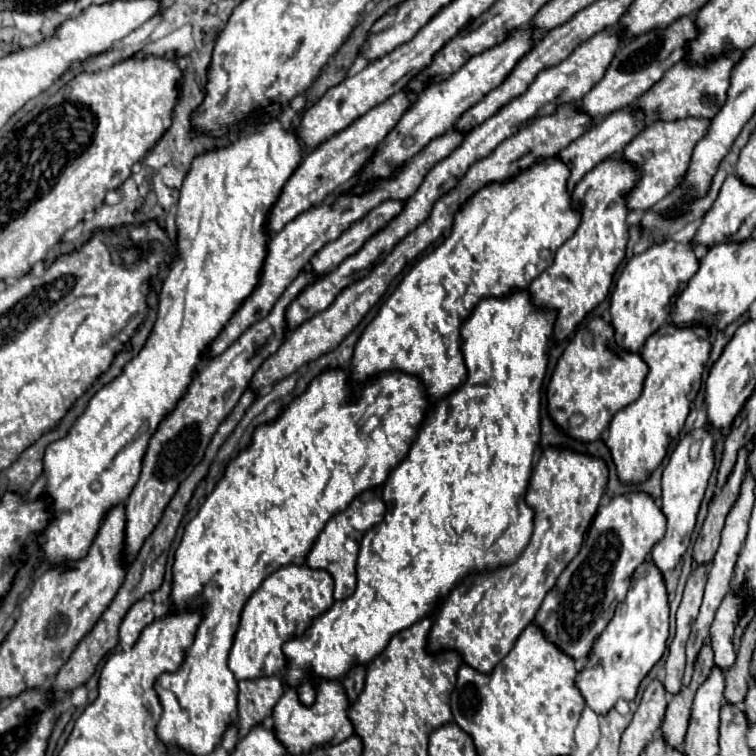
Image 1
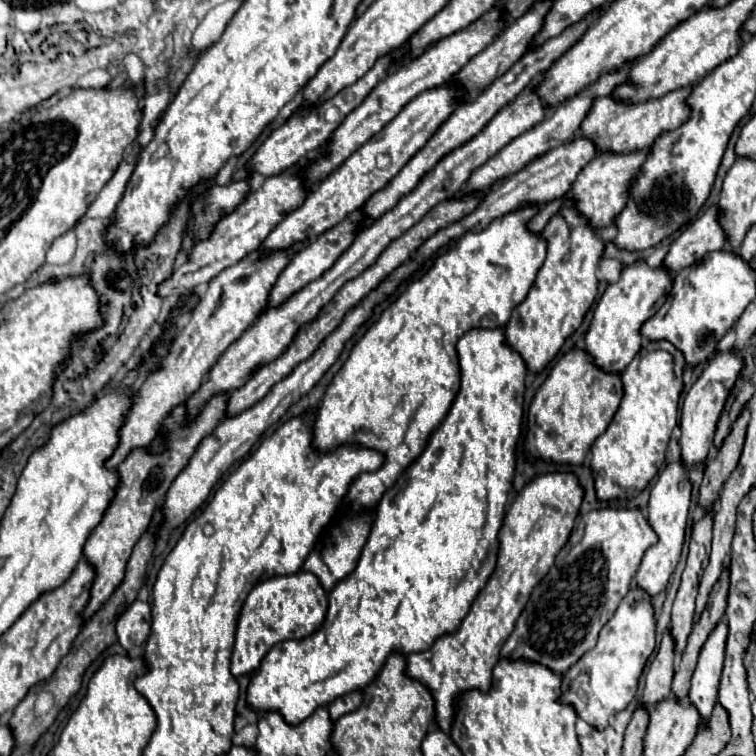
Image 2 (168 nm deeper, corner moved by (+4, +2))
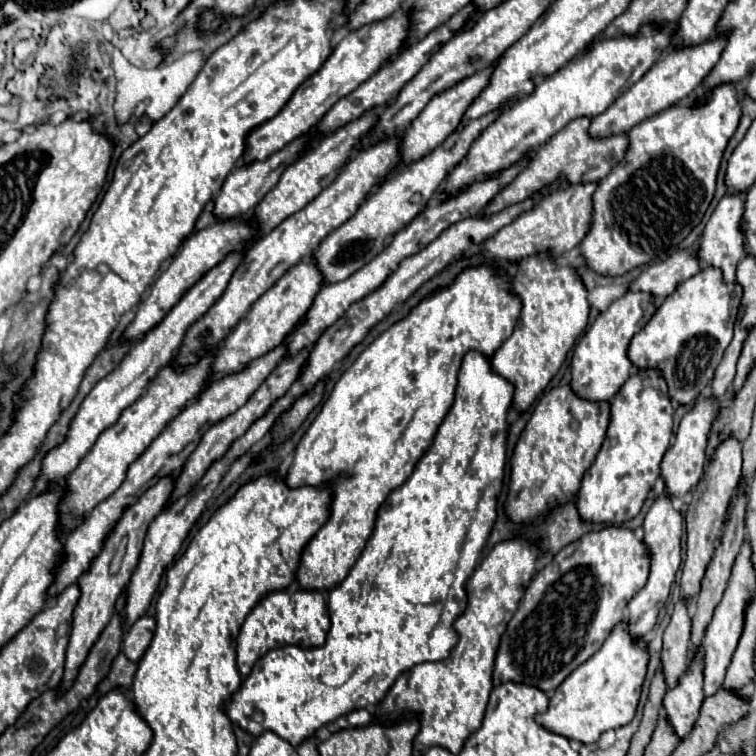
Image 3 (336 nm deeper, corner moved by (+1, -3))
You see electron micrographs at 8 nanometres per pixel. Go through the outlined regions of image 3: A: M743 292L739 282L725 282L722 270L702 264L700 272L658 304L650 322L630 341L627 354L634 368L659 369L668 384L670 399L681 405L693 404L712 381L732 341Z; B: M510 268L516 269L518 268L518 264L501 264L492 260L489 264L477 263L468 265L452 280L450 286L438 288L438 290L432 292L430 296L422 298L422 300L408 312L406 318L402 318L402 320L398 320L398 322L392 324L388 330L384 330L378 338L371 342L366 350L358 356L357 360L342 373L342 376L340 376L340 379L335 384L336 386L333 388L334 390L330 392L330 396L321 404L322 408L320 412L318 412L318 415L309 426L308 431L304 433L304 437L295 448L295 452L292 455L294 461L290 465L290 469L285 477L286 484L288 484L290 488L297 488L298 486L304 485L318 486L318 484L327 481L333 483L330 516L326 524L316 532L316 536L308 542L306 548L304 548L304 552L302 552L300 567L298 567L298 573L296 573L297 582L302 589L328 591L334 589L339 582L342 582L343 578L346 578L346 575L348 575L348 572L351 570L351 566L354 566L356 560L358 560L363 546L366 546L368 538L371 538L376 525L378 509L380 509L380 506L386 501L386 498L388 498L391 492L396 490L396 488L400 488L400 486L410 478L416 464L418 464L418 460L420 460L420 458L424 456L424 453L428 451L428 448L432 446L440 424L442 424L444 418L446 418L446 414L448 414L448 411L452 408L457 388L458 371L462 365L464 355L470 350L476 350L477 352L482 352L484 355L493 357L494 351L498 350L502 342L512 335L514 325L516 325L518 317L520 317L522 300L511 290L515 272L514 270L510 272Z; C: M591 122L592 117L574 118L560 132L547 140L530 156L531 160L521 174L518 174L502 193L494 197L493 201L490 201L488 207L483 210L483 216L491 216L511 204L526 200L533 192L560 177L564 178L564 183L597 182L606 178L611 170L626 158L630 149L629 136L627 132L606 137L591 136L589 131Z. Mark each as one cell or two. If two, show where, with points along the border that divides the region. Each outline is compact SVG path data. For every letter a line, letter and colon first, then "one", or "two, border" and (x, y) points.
A: one
B: one
C: one

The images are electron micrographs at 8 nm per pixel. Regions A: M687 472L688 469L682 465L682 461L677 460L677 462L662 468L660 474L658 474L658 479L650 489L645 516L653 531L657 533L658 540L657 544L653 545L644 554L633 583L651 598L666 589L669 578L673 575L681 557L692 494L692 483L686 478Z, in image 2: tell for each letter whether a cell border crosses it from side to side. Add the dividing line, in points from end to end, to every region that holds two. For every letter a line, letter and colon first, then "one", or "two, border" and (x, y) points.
A: one

